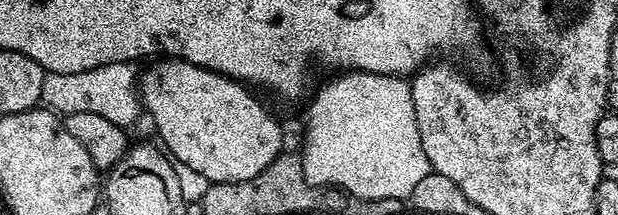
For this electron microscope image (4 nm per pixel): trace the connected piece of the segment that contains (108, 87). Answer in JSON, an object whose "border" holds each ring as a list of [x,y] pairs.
{"border":[[[135,61],[108,63],[77,74],[47,72],[41,91],[43,105],[59,115],[68,113],[94,113],[108,119],[113,125],[131,127],[142,114],[140,99],[140,68]]]}

